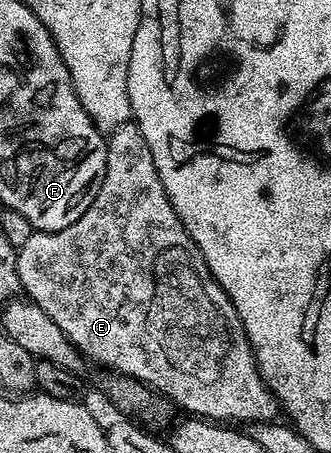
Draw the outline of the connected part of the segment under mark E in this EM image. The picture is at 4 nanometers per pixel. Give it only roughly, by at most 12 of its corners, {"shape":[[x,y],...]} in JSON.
{"shape":[[136,122],[17,252],[88,361],[216,422],[279,403]]}

